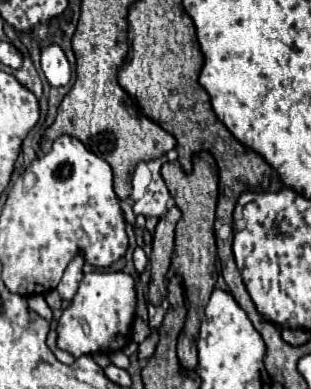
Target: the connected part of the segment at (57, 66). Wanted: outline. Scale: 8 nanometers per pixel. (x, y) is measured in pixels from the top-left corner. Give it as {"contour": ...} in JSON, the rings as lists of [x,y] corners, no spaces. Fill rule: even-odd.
{"contour":[[[47,44],[41,48],[41,70],[45,72],[51,86],[67,86],[71,78],[71,68],[65,52],[57,44]]]}

